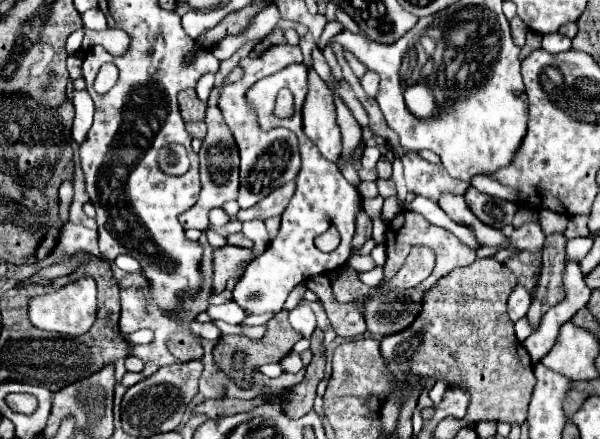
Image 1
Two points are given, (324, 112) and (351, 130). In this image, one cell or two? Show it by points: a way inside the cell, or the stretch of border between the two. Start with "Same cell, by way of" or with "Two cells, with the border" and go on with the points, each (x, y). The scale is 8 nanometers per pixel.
Two cells, with the border (329, 88), (335, 102), (337, 123), (340, 127), (342, 135), (341, 155)

